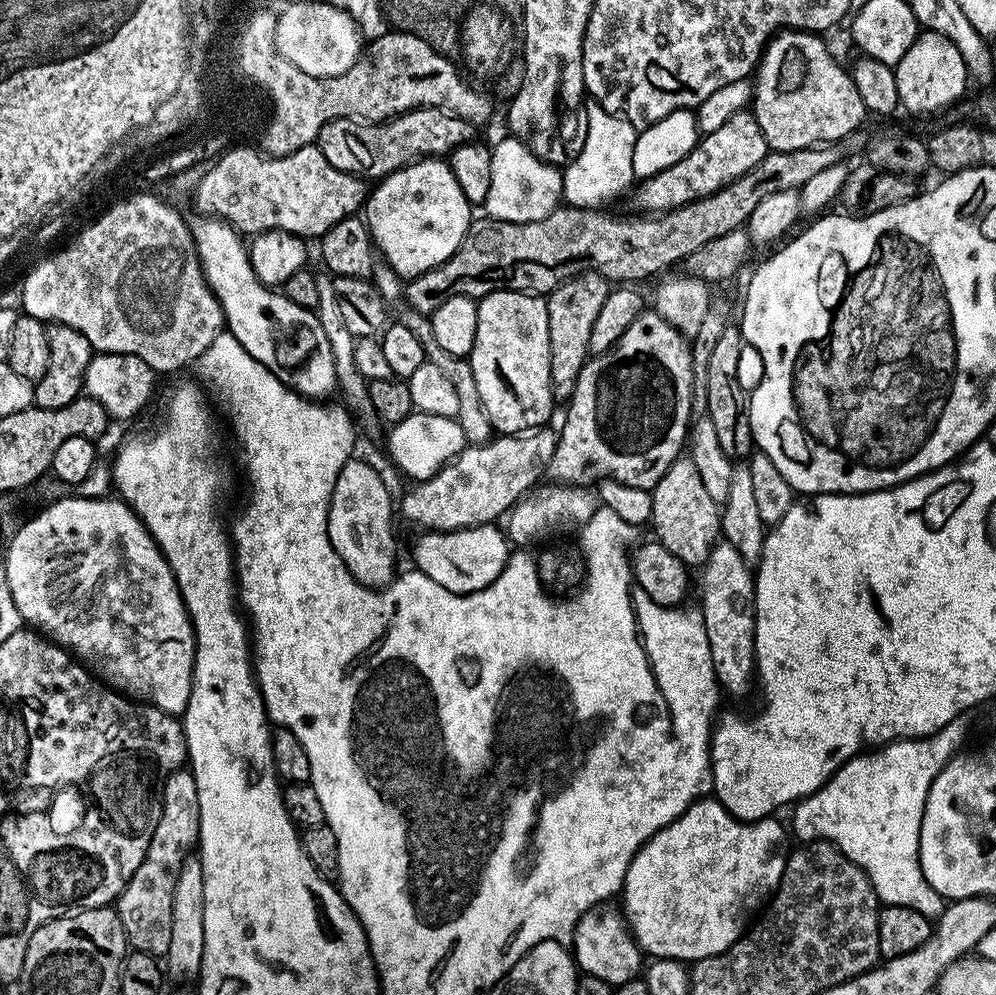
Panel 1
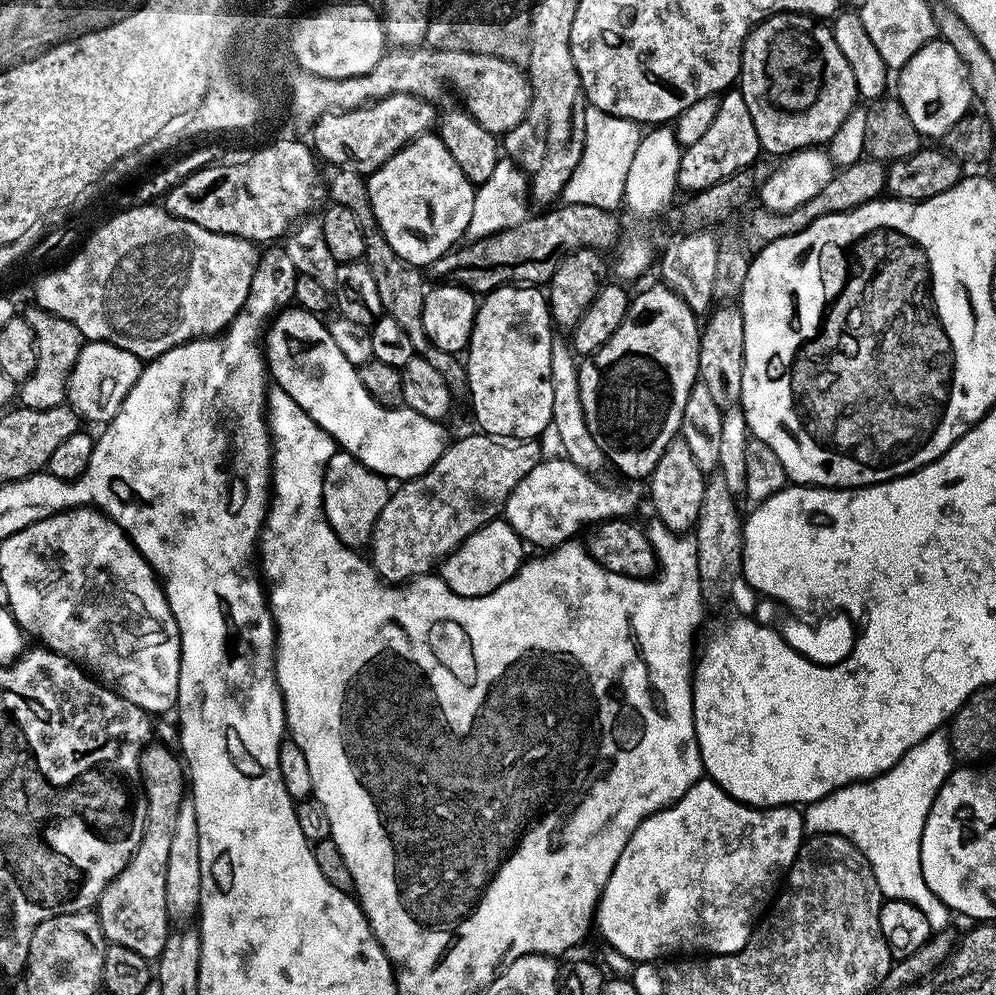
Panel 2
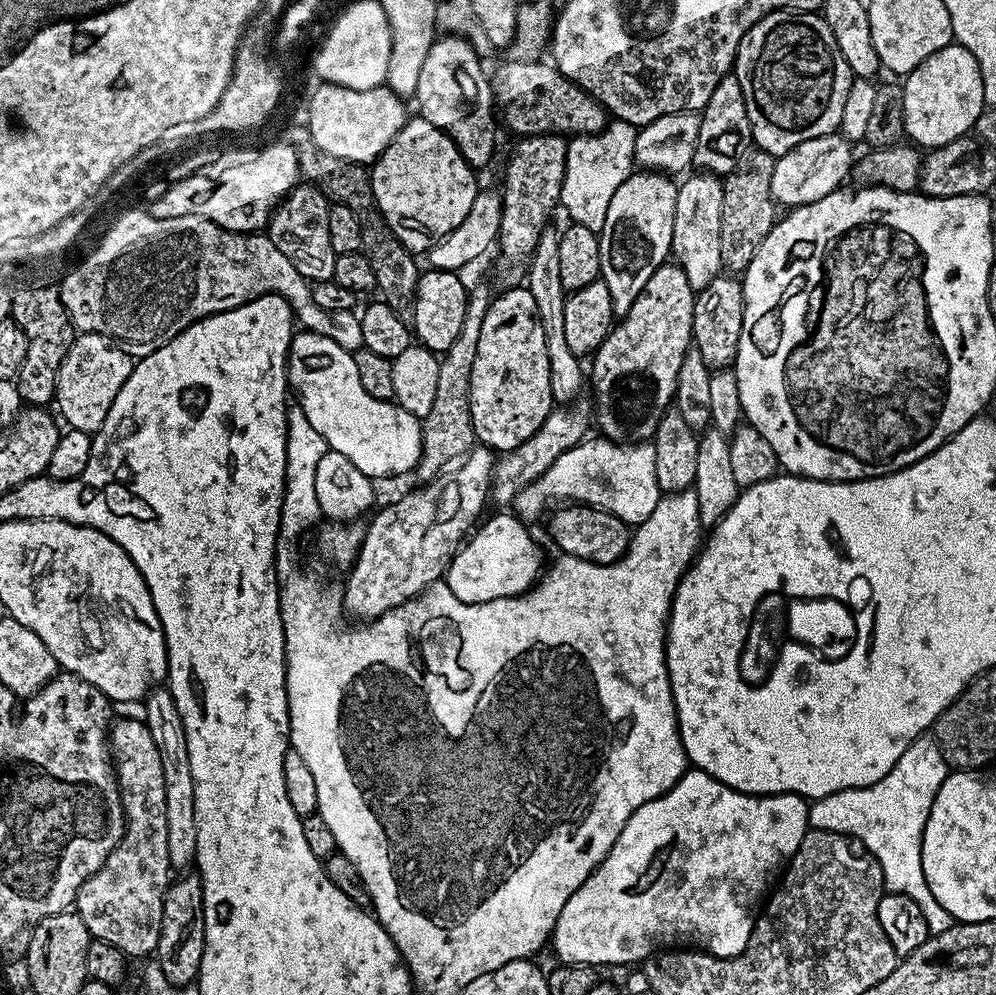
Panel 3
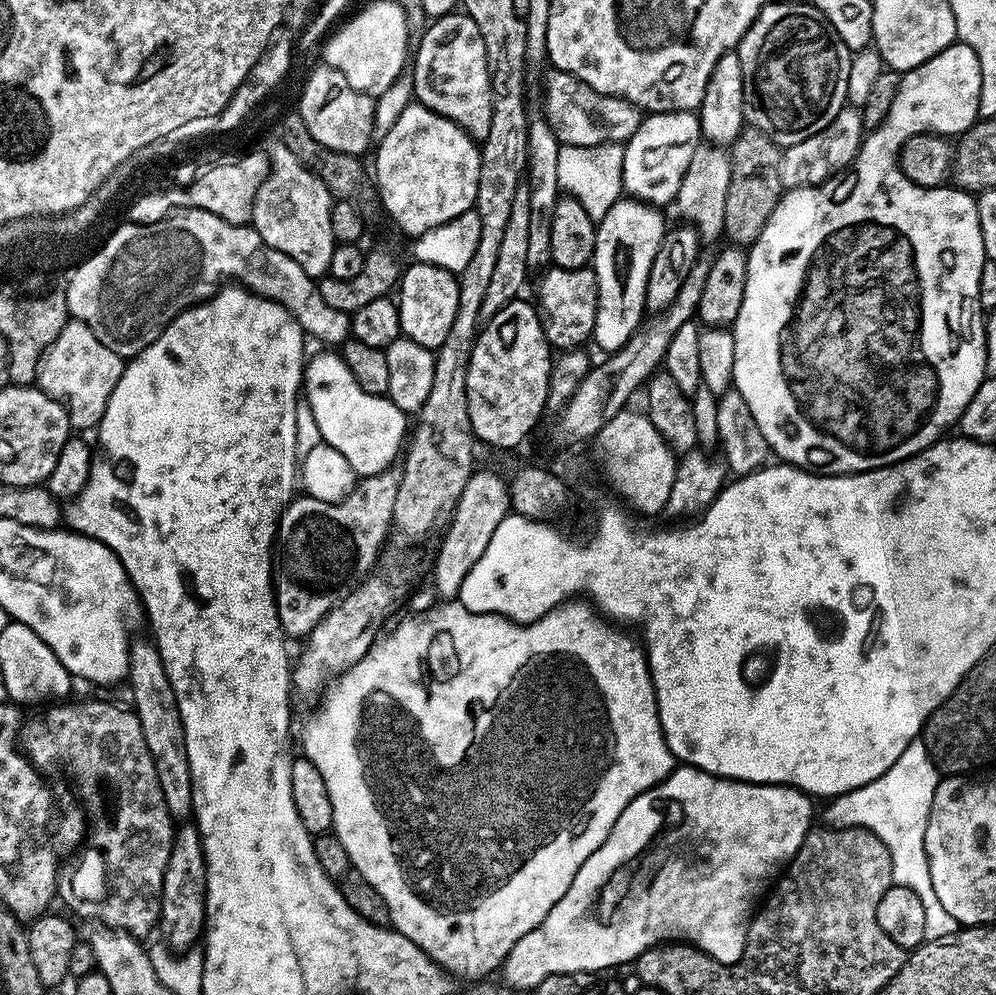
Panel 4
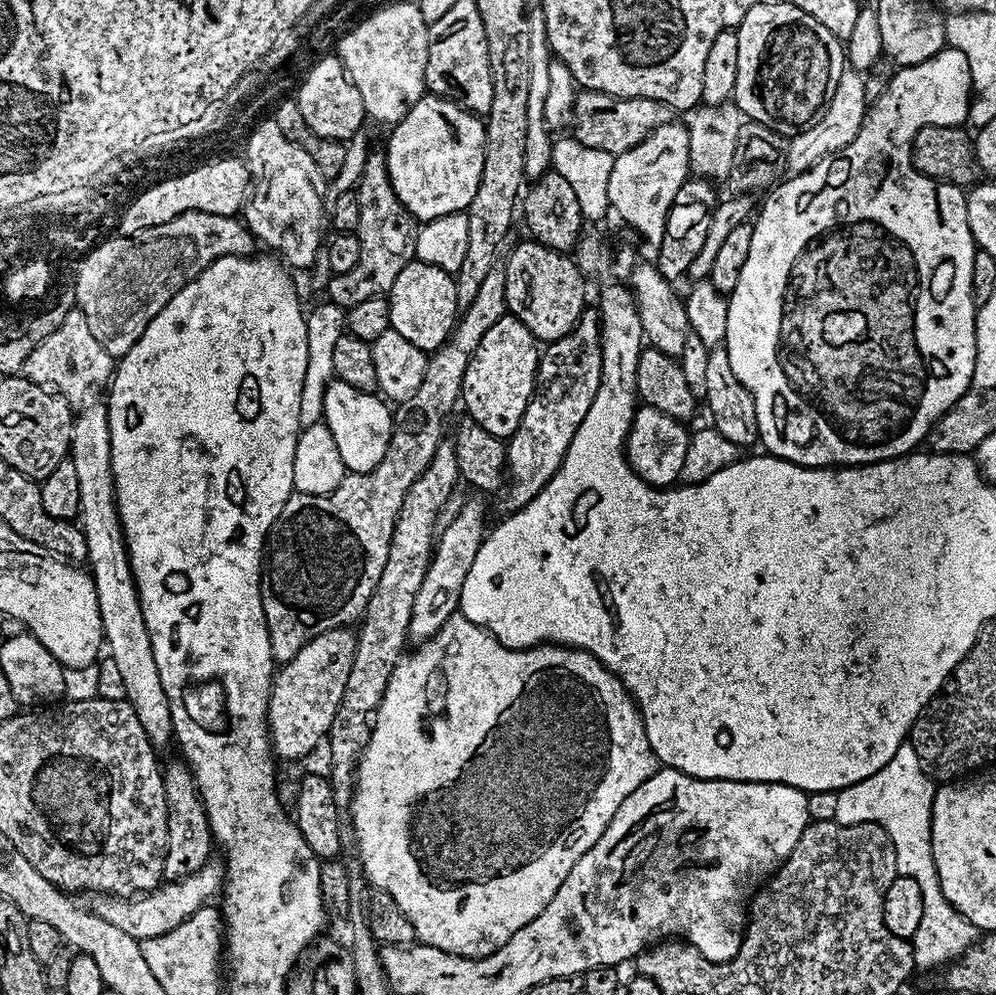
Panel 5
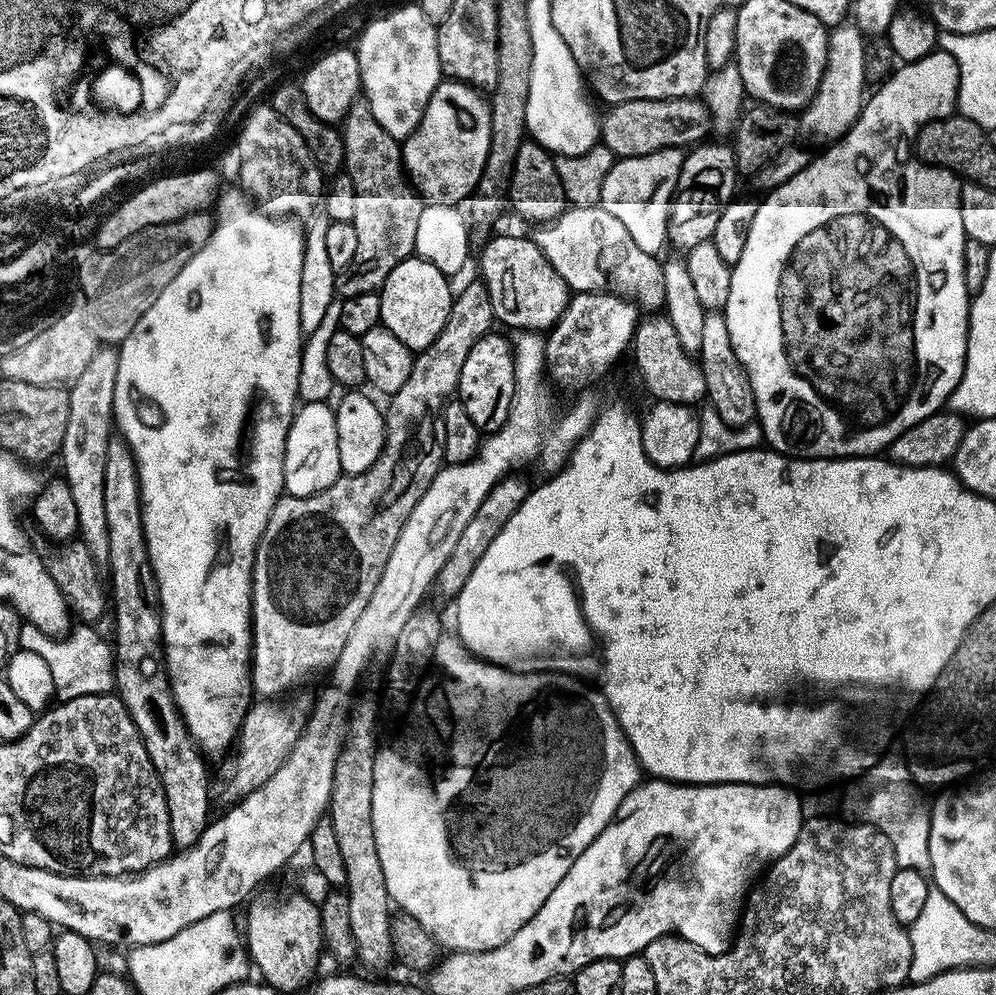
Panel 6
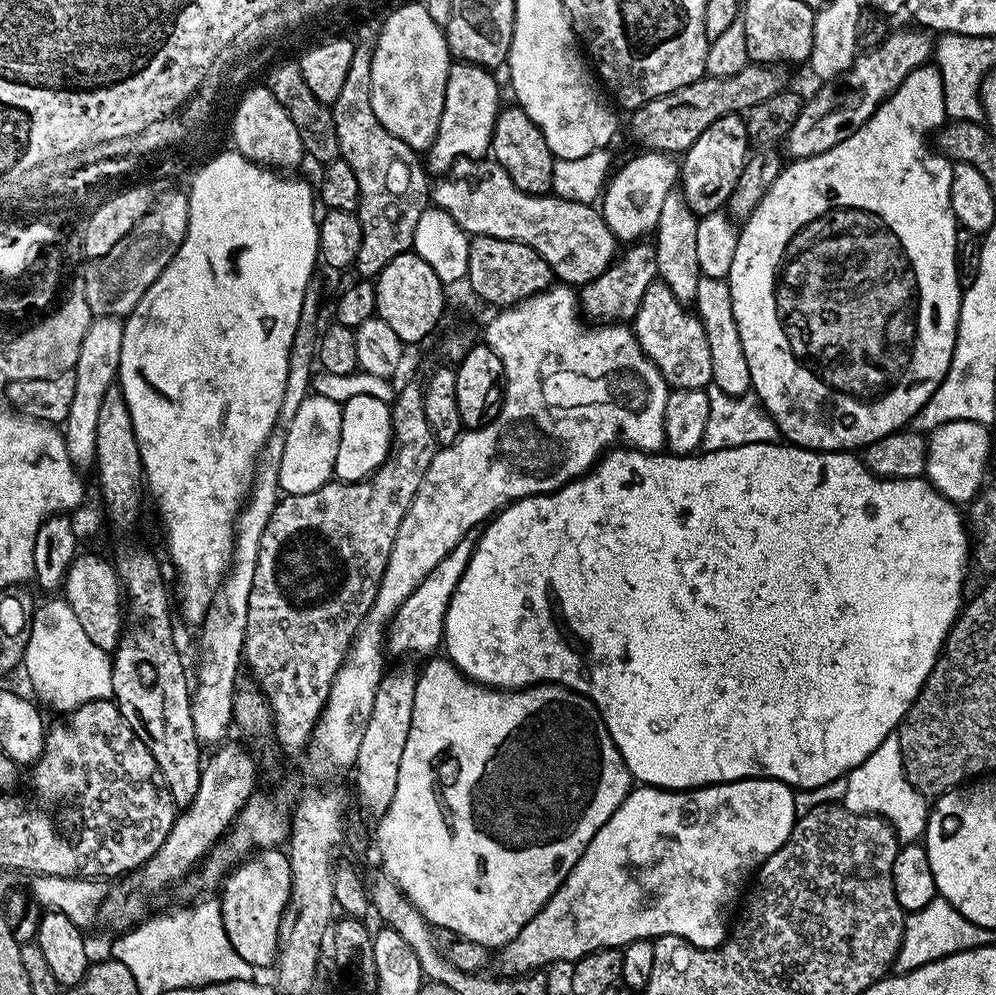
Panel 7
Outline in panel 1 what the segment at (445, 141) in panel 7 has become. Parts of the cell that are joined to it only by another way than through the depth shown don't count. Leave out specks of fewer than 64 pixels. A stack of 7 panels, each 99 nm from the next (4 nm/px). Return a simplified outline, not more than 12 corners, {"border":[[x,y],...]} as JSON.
{"border":[[444,158],[366,196],[379,255],[402,278],[460,248],[473,205]]}

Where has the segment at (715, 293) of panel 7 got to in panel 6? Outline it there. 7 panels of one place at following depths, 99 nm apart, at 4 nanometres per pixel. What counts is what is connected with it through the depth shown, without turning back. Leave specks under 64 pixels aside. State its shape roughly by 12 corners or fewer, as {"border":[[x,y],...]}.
{"border":[[705,311],[698,359],[707,403],[735,428],[757,419],[723,311]]}

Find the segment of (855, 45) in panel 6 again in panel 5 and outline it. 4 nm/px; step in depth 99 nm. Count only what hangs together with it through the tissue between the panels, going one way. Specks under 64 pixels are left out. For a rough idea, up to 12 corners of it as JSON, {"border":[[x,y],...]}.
{"border":[[846,68],[828,107],[789,139],[789,173],[810,169],[857,137],[864,76]]}

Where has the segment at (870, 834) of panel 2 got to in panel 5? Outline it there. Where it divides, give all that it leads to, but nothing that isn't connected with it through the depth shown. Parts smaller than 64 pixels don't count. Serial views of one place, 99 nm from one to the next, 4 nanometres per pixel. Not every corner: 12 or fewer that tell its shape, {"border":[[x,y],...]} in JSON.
{"border":[[910,742],[841,788],[834,819],[894,842],[922,886],[910,941],[921,969],[955,961],[978,929],[942,894],[932,853],[932,777]]}

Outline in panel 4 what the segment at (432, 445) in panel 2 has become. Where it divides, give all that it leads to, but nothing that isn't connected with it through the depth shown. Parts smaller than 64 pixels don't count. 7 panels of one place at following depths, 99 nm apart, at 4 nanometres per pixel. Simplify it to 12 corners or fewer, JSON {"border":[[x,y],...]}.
{"border":[[343,355],[304,365],[321,441],[357,477],[397,463],[409,417],[366,394]]}

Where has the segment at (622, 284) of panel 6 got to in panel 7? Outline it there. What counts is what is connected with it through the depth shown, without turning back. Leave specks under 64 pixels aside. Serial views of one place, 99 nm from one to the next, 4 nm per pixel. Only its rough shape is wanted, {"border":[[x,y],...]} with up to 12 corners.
{"border":[[495,162],[430,200],[472,236],[522,242],[583,286],[618,241],[595,206],[534,196]]}

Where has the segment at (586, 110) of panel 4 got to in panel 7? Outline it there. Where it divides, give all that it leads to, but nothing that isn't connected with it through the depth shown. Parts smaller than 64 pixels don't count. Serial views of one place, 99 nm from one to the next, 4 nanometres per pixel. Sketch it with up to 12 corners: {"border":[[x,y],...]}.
{"border":[[750,62],[631,113],[641,149],[682,154],[706,126],[785,91]]}

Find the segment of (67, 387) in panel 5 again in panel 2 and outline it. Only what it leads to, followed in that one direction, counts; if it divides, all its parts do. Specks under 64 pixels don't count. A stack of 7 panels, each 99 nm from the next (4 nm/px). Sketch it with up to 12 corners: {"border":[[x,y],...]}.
{"border":[[89,340],[68,379],[67,403],[103,426],[138,382],[142,362]]}

